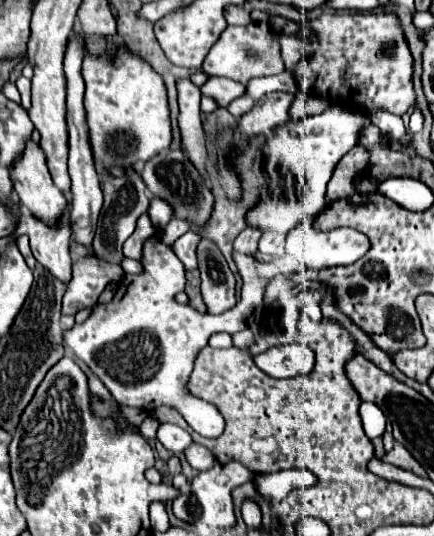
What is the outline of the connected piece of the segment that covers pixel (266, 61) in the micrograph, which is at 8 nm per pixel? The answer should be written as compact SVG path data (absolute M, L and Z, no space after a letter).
M258 24L228 26L222 32L220 40L210 48L202 68L206 74L232 78L232 80L242 82L242 84L246 84L250 78L268 76L268 74L276 74L276 72L284 70L284 66L280 62L280 46L276 42L274 32L270 28L262 28Z

